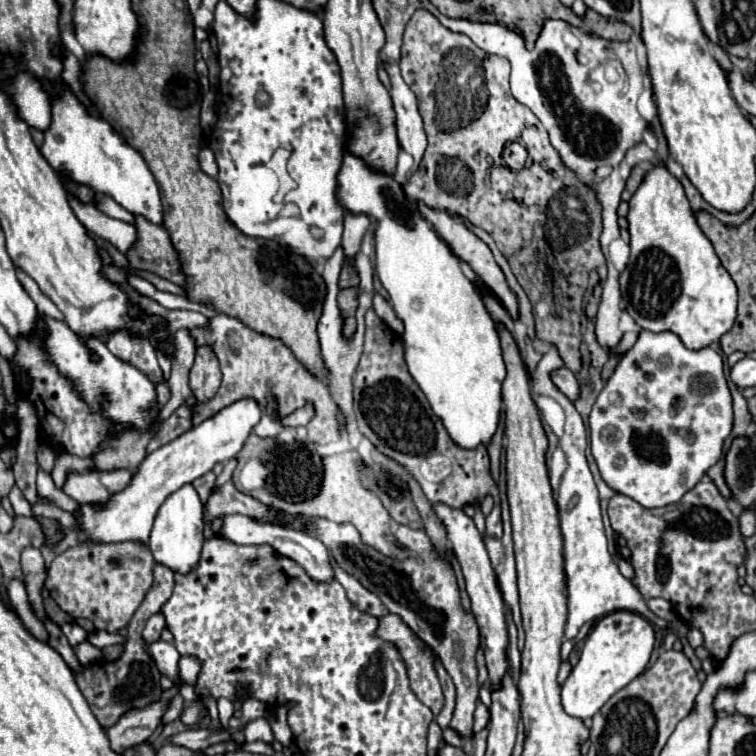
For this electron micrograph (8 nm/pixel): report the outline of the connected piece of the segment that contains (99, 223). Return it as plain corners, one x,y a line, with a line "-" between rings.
69,197
73,211
77,213
79,221
91,231
95,233
99,239
111,243
113,247
117,247
123,255
137,243
137,229
129,223
117,221
107,217
103,211
95,209
93,205
83,205
79,201
75,201
73,197

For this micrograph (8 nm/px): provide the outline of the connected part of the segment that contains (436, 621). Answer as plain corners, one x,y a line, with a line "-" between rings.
291,515
293,519
303,519
301,531
319,539
327,551
335,557
335,563
343,567
351,577
355,577
365,589
375,593
381,603
397,613
439,657
447,673
451,675
457,687
457,707
451,719
451,727
471,737
473,731
473,711
477,705
477,667
475,667
475,651
479,649
479,629
471,611
465,611
461,605
457,579
451,563
435,551
431,539
425,531
415,531
405,525
397,529
397,539
407,547
409,559
397,561
379,553
361,541
359,531
351,523
333,523
323,517
309,515

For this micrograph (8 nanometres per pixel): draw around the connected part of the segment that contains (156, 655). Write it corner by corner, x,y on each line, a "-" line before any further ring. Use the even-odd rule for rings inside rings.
155,641
149,645
149,653
157,663
157,669
167,675
171,681
177,681
177,657
181,657
179,653
169,653
169,649
165,649
165,641

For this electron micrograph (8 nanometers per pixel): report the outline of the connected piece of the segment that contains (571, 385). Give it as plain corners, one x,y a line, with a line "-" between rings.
563,367
563,369
557,369
553,375
553,383
571,399
571,401
577,401
579,399
579,383
575,379
575,375

